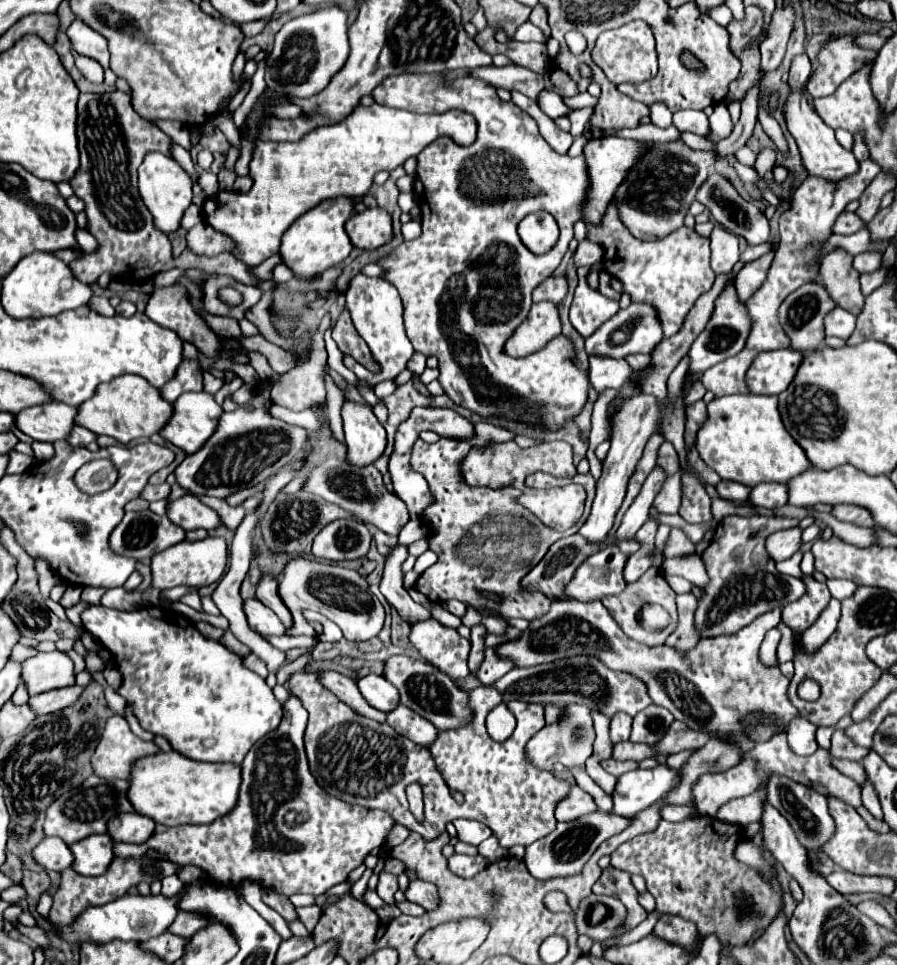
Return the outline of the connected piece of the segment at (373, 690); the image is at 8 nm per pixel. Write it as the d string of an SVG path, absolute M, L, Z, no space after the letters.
M366 675L366 677L358 679L358 687L360 687L364 699L378 711L390 713L392 709L396 709L400 705L400 695L398 695L396 687L392 687L390 681L382 675Z

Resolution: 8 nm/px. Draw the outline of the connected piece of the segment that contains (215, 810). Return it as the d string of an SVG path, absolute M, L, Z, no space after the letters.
M170 751L136 761L132 769L128 799L138 813L152 817L156 823L162 823L166 827L182 823L210 825L212 821L224 817L236 807L240 783L240 765L200 763L182 757L176 751Z

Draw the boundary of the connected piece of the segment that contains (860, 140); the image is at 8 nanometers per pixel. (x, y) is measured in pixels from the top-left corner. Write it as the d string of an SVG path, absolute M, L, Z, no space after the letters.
M854 135L854 149L852 153L856 155L858 161L866 161L869 158L869 149L864 145L864 137L862 135Z

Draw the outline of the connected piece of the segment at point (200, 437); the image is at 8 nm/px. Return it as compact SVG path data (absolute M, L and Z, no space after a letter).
M206 391L184 393L174 403L172 421L168 421L160 433L190 455L208 441L222 413L224 409L216 403L214 395Z

